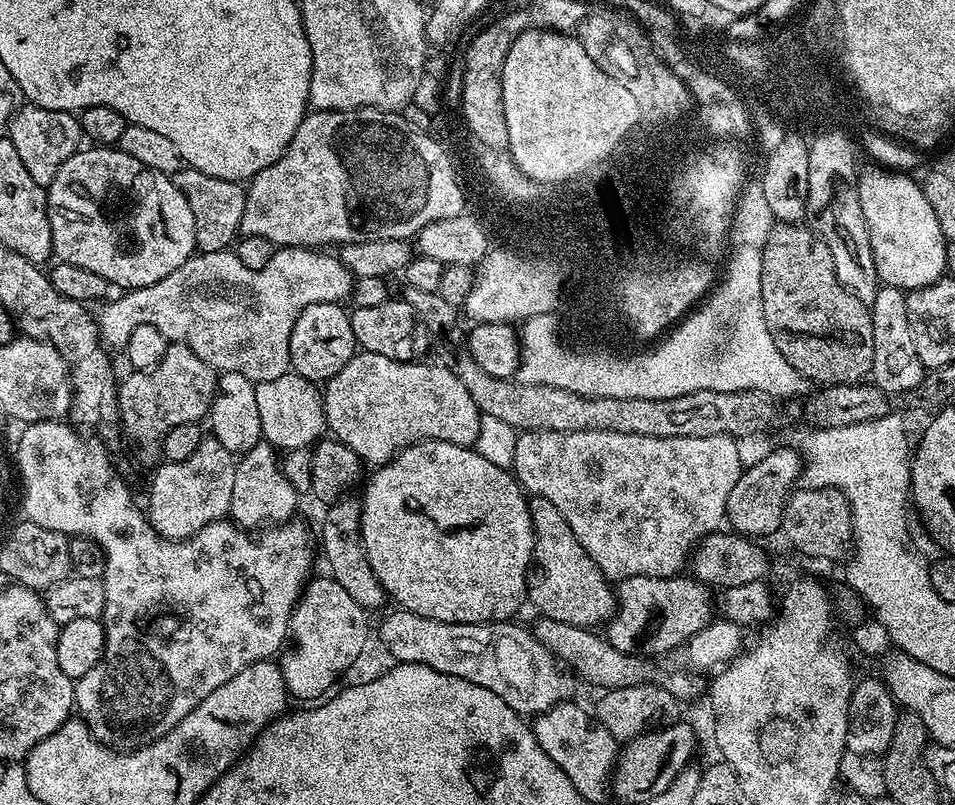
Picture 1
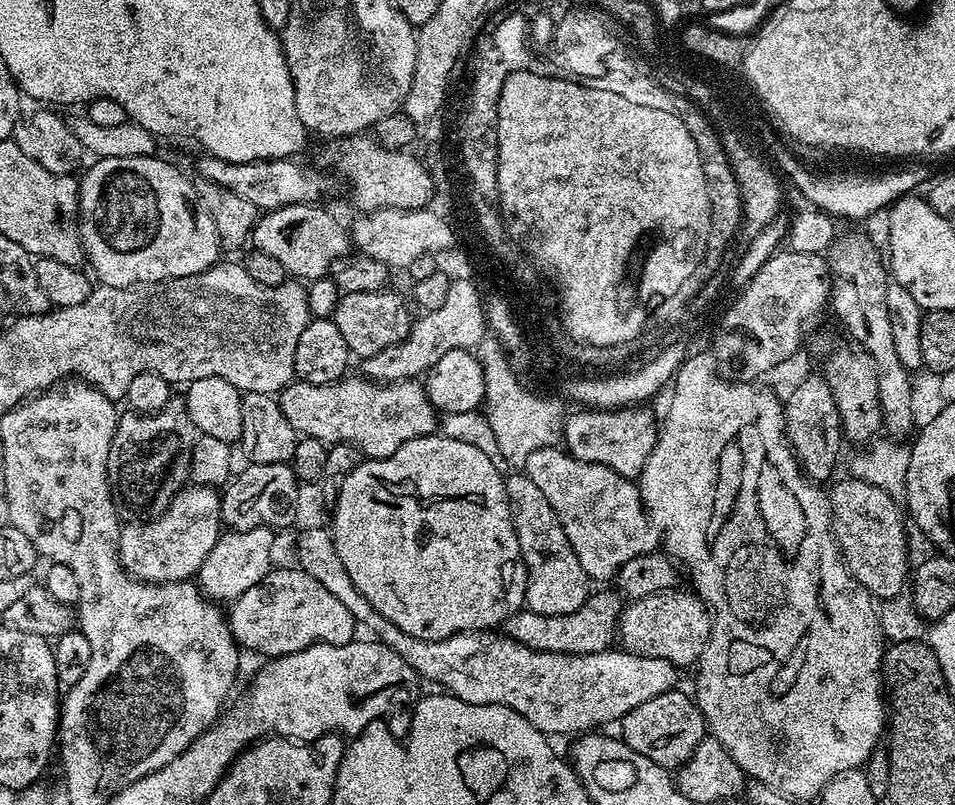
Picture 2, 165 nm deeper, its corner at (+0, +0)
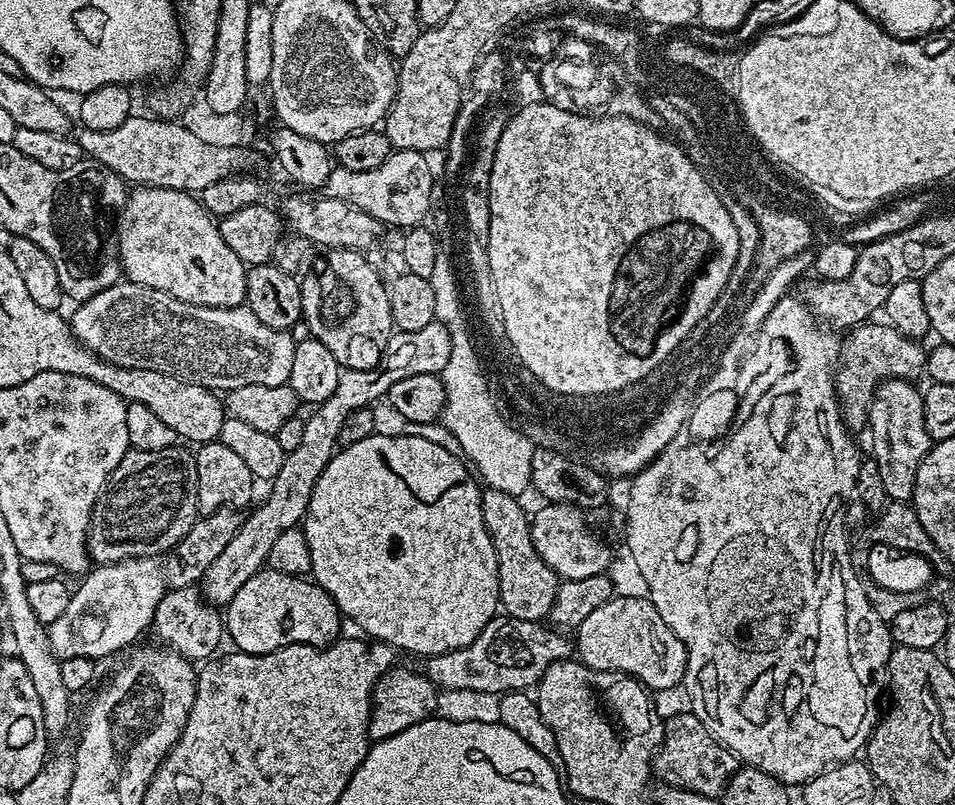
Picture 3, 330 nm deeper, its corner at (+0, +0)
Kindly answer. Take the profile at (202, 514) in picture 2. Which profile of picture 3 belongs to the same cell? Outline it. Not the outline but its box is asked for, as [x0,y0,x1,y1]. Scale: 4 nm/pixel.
[47,556,166,661]

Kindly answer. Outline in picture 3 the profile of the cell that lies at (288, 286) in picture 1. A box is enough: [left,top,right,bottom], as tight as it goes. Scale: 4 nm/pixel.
[70,282,296,390]

